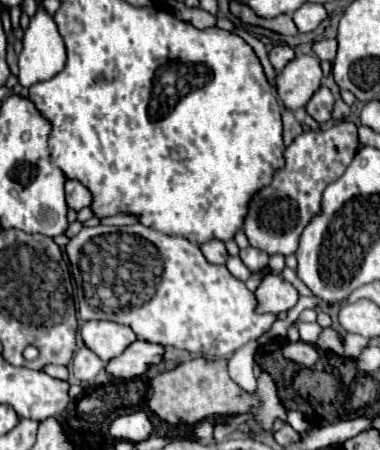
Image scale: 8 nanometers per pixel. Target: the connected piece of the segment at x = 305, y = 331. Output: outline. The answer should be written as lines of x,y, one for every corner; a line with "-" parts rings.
296,321
294,325
298,327
302,341
304,341
304,343
314,345
314,341
318,339
318,335
320,335
320,329
322,329
322,327
320,327
318,323
302,323
302,321

